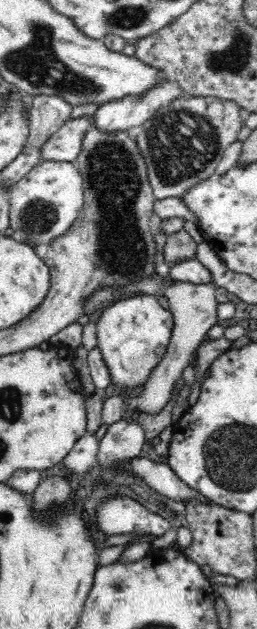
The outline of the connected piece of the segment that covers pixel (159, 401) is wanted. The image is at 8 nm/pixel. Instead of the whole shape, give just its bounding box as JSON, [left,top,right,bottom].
[83,273,219,418]

